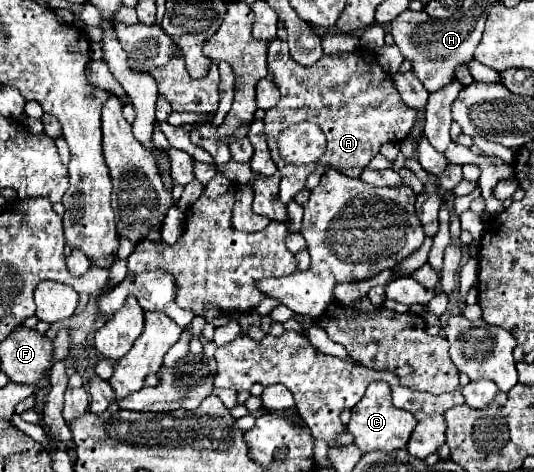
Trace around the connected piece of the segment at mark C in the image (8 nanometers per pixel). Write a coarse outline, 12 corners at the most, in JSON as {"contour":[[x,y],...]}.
{"contour":[[372,383],[352,407],[348,431],[362,453],[408,445],[410,411],[390,385]]}

